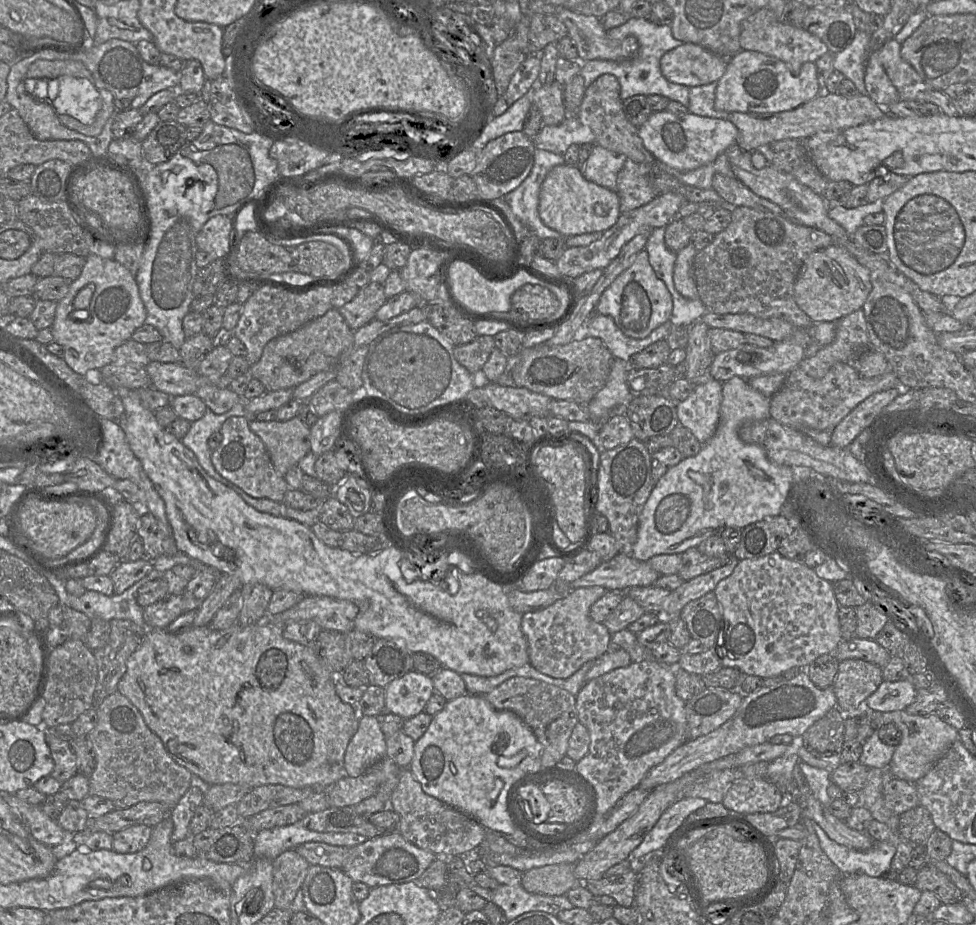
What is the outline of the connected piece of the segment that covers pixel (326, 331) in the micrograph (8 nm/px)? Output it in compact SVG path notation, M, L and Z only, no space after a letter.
M333 307L299 329L270 340L263 348L260 359L250 366L252 377L258 379L266 391L294 388L333 366L337 357L352 345L353 333L339 310Z

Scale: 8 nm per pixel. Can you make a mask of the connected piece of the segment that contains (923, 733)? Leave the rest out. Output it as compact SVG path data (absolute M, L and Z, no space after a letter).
M865 701L852 712L843 713L849 718L870 717L878 725L878 728L889 723L898 727L902 733L902 739L888 766L888 775L911 783L924 777L946 754L951 745L959 739L958 730L933 713L927 716L919 716L910 714L906 710L874 711L865 705Z

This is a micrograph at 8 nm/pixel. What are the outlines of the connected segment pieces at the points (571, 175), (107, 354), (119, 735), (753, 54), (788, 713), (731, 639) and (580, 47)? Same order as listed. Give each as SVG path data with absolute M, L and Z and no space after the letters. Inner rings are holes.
M558 165L545 177L539 192L538 214L542 222L563 237L603 233L618 220L621 212L618 195L588 181L576 165Z
M91 253L80 276L70 283L67 295L57 303L50 328L53 342L63 347L66 364L85 376L89 370L109 364L116 348L131 339L145 319L146 309L135 276L115 259Z
M121 693L107 696L97 708L98 721L85 737L91 742L95 768L89 775L89 794L110 800L115 809L129 808L139 802L159 802L171 811L189 787L192 773L177 764L166 751L161 739L146 725L139 710Z
M741 50L728 61L724 75L717 82L714 107L727 113L779 113L793 110L812 100L823 90L818 83L815 62L806 62L798 71L792 74L790 68L783 61L757 51Z
M806 670L772 686L762 687L743 697L735 714L714 731L694 740L687 740L660 764L653 767L640 781L638 788L651 791L662 784L677 780L701 765L736 753L746 747L763 744L780 734L802 738L808 728L831 709L837 707L833 687L818 688L810 680Z
M778 551L757 559L739 560L732 574L717 584L714 593L721 608L721 618L725 621L725 652L721 659L722 666L736 668L745 675L768 678L784 673L792 668L806 669L819 656L832 652L842 641L838 617L840 605L836 600L833 584L820 578L815 570L808 567L804 562L790 560Z
M556 7L554 15L566 26L568 36L577 47L578 60L580 62L594 59L623 61L632 58L638 51L639 44L634 36L627 36L623 40L610 39L598 17L575 13L564 7Z

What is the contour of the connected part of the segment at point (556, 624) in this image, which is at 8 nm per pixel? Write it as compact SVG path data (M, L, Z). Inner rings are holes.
M601 586L571 589L564 598L548 607L523 614L521 629L528 643L529 664L545 675L564 679L587 661L596 660L606 653L612 635L603 623L595 622L589 616L591 606L606 591Z

